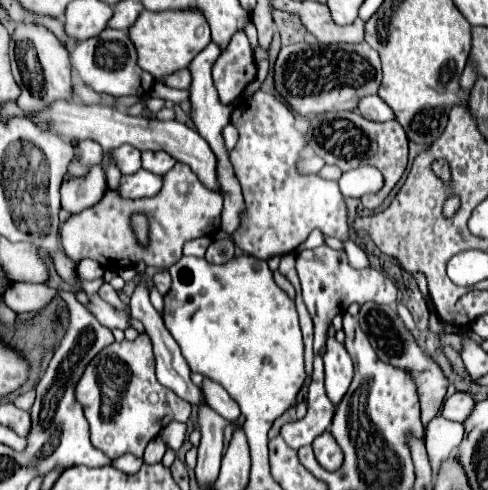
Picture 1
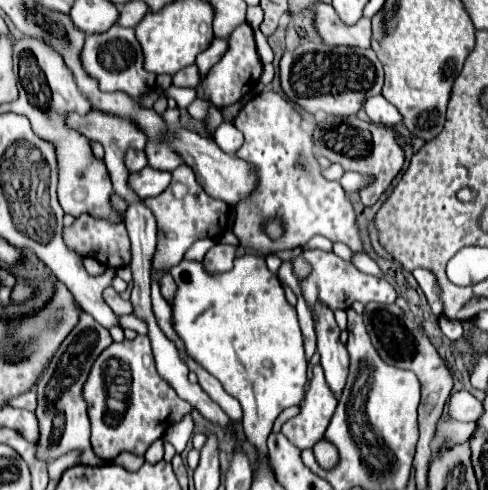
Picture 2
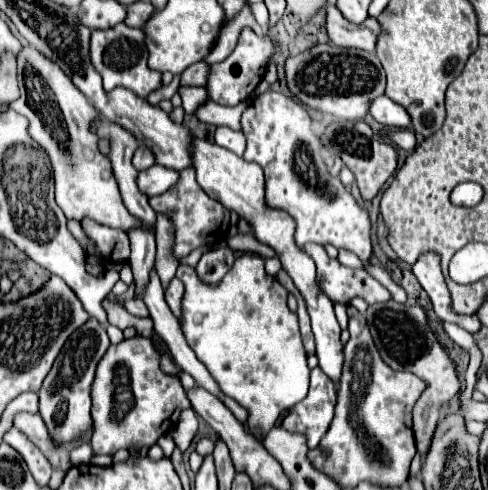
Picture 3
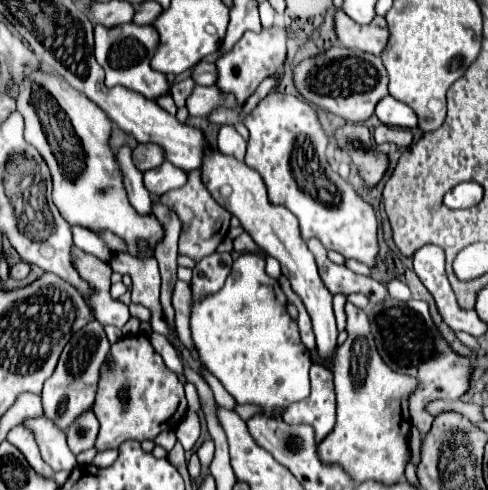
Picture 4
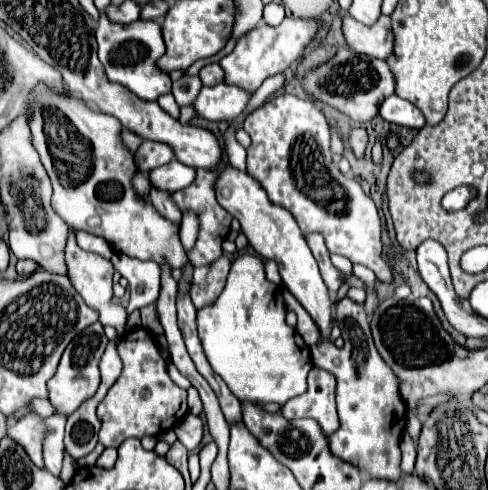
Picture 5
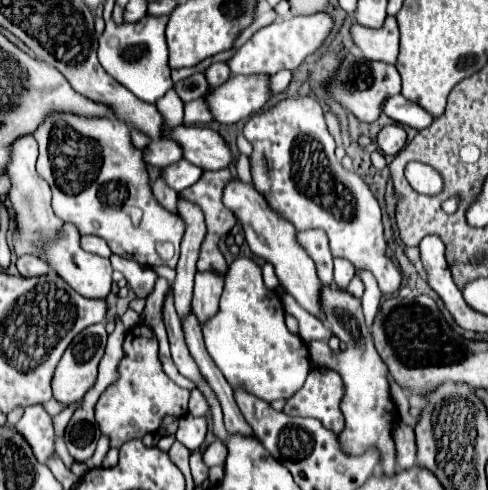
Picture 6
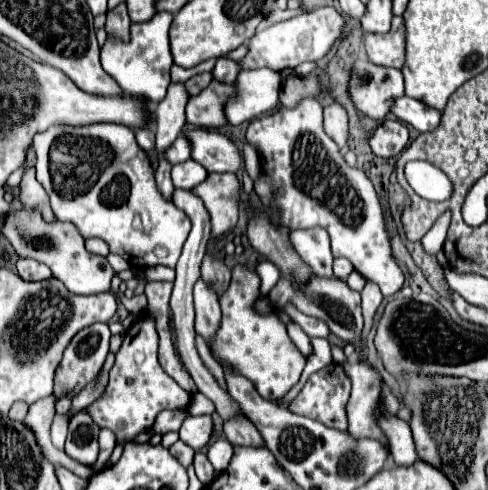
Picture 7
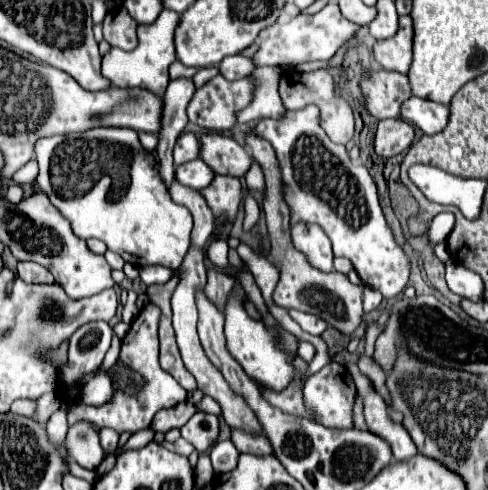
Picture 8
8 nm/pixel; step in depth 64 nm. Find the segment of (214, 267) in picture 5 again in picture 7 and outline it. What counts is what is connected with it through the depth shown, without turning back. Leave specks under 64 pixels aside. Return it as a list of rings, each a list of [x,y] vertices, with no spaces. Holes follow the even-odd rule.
[[[202,278],[194,286],[194,308],[196,308],[196,332],[202,334],[206,342],[210,342],[220,324],[220,304],[216,290]]]

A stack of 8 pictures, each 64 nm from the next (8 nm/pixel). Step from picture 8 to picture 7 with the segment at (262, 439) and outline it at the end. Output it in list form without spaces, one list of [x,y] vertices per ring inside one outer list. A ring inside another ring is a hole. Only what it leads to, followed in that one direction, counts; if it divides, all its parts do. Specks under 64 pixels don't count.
[[[234,416],[224,422],[224,434],[230,444],[240,444],[240,446],[264,446],[264,440],[260,432],[256,430],[254,424],[248,422],[244,416]]]

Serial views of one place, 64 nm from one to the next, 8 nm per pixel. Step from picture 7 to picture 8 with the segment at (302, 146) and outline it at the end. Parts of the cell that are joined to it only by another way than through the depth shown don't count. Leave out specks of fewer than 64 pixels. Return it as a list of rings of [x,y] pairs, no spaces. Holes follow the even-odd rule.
[[[306,106],[296,112],[284,112],[284,116],[280,120],[260,120],[252,132],[258,138],[270,142],[276,152],[280,174],[282,174],[282,192],[284,192],[284,200],[290,208],[290,226],[294,226],[298,222],[322,226],[322,230],[332,240],[334,256],[348,258],[366,286],[380,290],[384,298],[398,296],[406,288],[406,282],[410,276],[410,262],[408,262],[406,254],[402,252],[402,248],[394,242],[392,230],[388,228],[388,224],[384,220],[372,176],[368,174],[368,170],[362,164],[354,164],[348,158],[348,152],[344,146],[334,144],[326,136],[326,132],[320,128],[318,108]]]

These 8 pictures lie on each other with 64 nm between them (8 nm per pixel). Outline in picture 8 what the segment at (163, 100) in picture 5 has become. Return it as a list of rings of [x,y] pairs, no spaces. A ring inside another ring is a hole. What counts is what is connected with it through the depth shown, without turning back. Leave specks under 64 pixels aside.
[[[178,78],[168,84],[168,90],[164,94],[164,104],[162,104],[162,126],[158,132],[158,164],[160,164],[160,178],[164,180],[166,188],[170,188],[174,180],[174,162],[172,162],[172,148],[182,134],[182,130],[188,124],[186,116],[186,106],[194,96],[194,84],[192,80]]]

